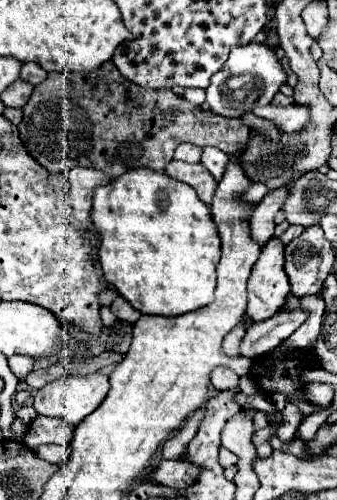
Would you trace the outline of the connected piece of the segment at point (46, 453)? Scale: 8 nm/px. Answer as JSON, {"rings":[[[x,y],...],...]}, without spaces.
{"rings":[[[40,446],[36,450],[36,454],[46,460],[46,462],[54,462],[54,464],[62,464],[64,460],[68,460],[70,456],[70,446]]]}

